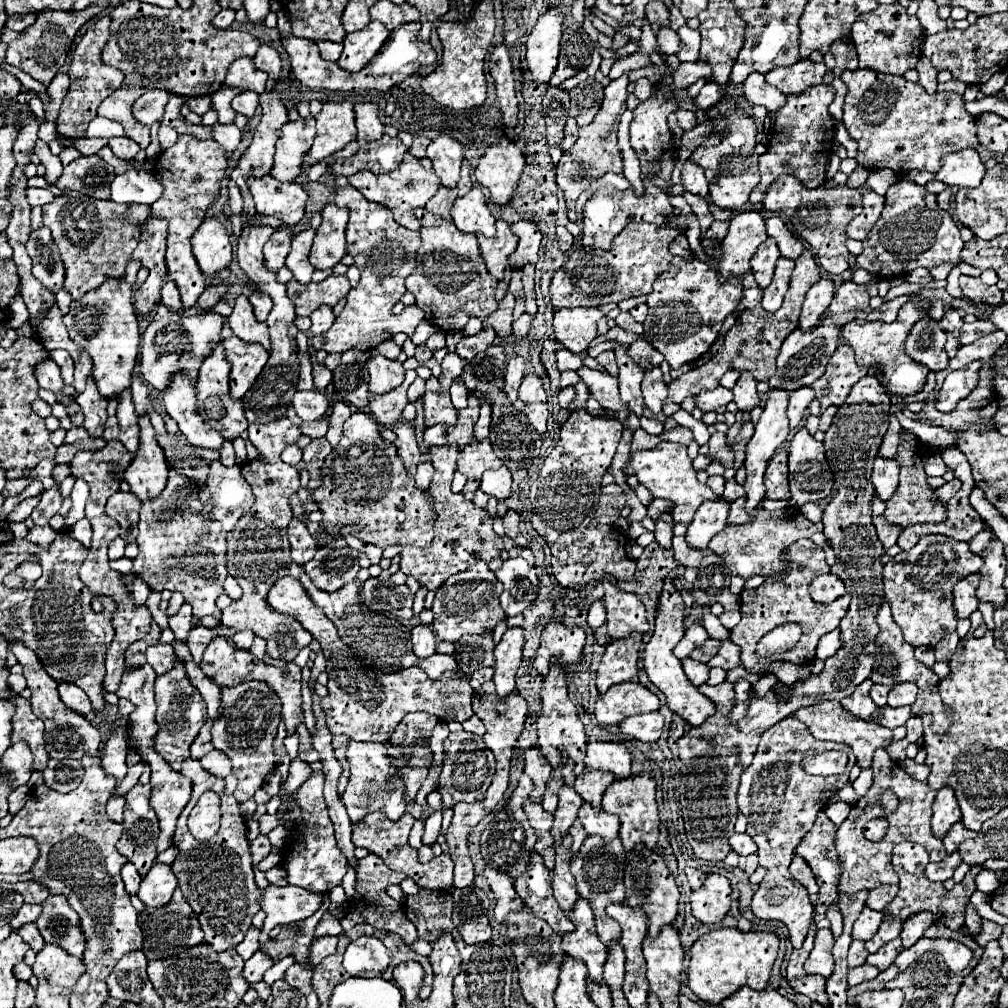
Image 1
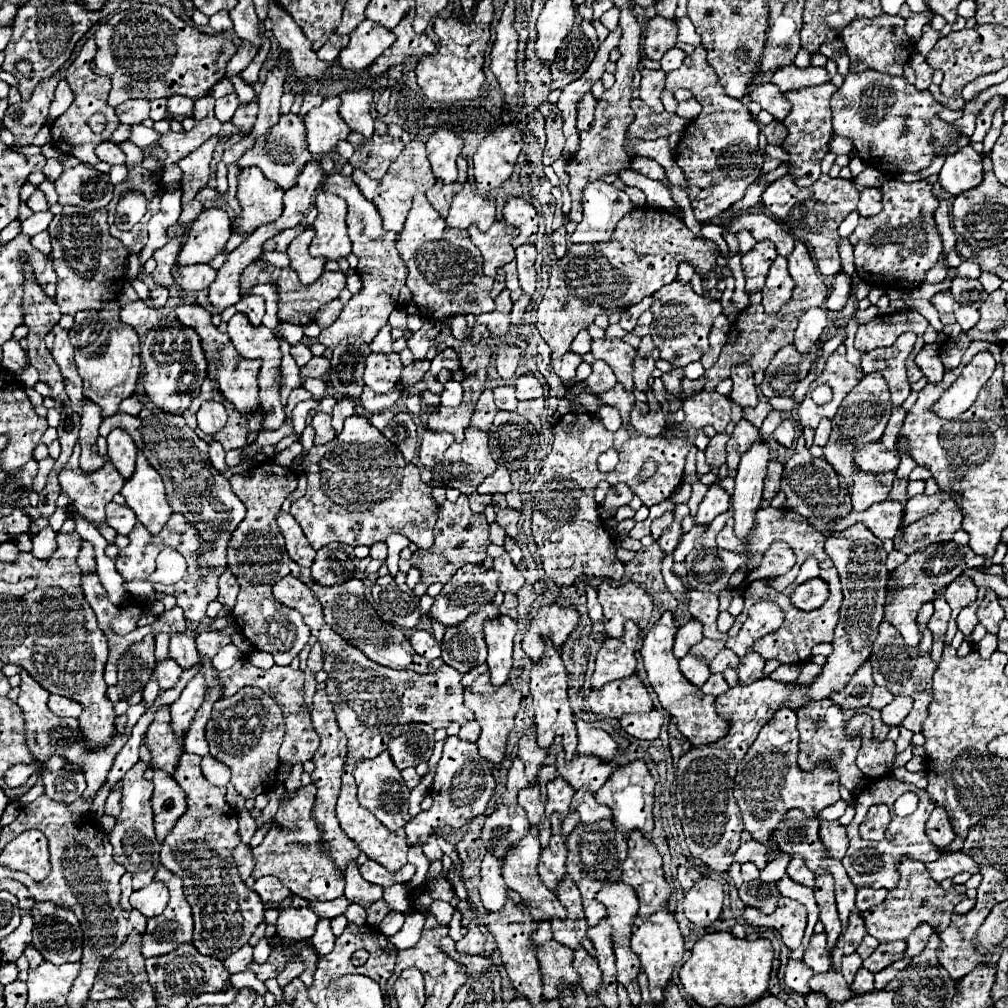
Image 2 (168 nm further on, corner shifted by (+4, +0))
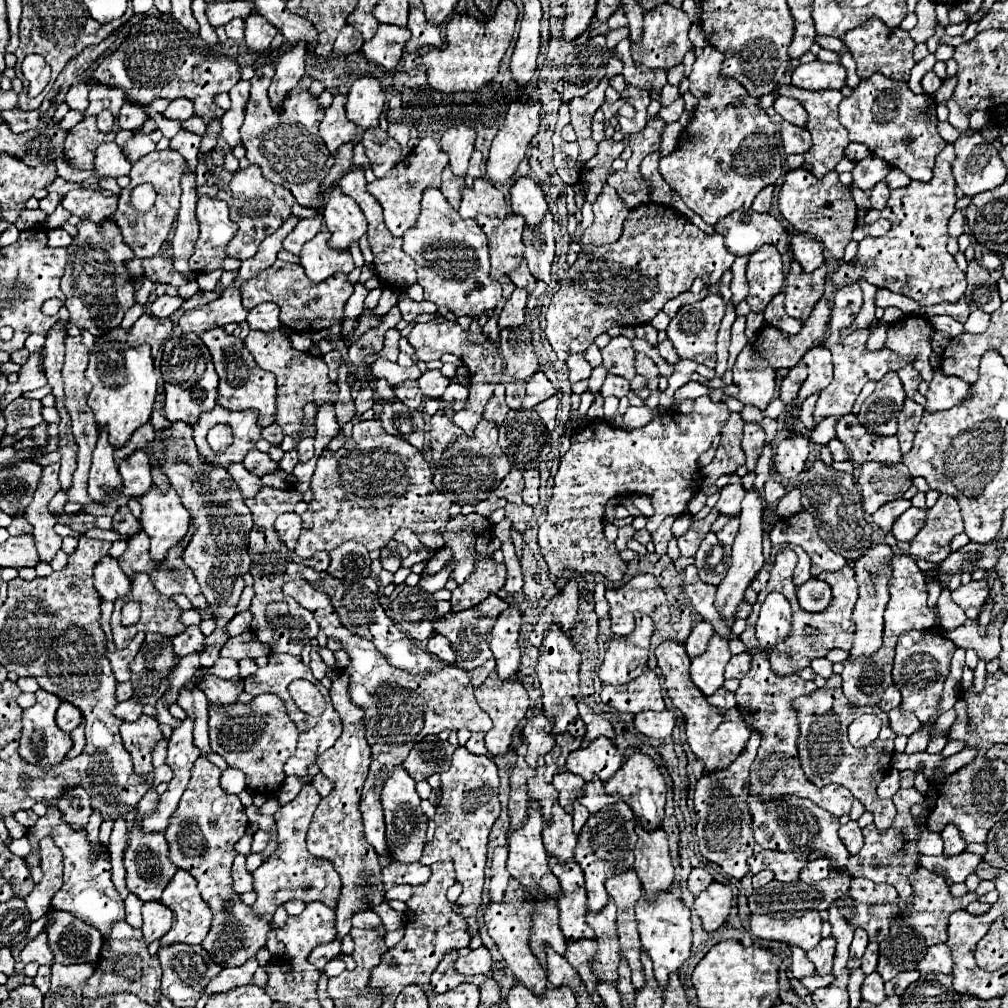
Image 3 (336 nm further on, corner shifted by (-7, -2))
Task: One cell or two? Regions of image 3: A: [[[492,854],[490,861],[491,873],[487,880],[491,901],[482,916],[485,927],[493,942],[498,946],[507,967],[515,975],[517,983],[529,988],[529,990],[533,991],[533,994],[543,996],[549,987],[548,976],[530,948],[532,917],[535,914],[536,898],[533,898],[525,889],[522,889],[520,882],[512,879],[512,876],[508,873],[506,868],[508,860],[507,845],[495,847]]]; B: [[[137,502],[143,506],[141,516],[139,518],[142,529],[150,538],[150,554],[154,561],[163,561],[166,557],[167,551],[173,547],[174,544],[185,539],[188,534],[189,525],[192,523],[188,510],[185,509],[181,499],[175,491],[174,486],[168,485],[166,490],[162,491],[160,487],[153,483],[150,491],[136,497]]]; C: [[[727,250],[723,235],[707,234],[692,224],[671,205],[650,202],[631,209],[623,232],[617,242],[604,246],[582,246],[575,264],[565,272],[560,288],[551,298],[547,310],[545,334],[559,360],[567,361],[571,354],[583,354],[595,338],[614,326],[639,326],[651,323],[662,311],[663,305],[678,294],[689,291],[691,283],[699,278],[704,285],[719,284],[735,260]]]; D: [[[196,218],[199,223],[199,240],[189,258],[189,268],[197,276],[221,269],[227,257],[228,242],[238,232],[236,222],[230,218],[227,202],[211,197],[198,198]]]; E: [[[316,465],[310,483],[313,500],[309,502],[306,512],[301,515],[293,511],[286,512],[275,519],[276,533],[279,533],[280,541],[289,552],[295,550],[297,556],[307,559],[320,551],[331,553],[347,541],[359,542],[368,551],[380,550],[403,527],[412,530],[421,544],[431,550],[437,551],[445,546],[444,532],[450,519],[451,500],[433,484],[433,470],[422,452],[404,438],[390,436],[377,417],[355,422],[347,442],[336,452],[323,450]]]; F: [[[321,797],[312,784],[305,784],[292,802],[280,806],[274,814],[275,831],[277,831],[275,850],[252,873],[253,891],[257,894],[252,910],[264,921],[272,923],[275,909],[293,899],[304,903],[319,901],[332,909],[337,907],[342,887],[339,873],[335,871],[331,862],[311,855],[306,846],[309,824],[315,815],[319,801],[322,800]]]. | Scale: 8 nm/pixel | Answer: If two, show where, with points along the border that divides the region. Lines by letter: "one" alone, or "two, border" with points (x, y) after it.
A: two, border (512, 879), (504, 891), (503, 899), (501, 901), (491, 901)
B: one
C: one
D: one
E: two, border (301, 515), (301, 530), (295, 542), (295, 549)
F: one

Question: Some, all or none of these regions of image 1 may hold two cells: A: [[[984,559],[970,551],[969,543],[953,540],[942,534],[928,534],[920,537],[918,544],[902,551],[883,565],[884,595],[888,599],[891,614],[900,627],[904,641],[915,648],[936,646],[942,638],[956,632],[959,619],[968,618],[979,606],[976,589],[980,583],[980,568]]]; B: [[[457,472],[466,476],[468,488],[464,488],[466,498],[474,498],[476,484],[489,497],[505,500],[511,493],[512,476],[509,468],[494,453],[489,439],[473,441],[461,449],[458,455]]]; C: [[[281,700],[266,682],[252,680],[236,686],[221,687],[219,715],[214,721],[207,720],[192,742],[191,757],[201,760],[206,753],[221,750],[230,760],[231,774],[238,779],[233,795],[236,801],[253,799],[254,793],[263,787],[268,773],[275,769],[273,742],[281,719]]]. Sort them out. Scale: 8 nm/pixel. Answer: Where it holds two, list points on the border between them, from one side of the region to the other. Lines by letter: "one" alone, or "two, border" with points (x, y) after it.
A: two, border (978, 573), (974, 572), (966, 575), (952, 588), (953, 607), (958, 619)
B: two, border (502, 466), (488, 469), (480, 477), (480, 483)
C: two, border (213, 721), (210, 727), (210, 740), (214, 748)

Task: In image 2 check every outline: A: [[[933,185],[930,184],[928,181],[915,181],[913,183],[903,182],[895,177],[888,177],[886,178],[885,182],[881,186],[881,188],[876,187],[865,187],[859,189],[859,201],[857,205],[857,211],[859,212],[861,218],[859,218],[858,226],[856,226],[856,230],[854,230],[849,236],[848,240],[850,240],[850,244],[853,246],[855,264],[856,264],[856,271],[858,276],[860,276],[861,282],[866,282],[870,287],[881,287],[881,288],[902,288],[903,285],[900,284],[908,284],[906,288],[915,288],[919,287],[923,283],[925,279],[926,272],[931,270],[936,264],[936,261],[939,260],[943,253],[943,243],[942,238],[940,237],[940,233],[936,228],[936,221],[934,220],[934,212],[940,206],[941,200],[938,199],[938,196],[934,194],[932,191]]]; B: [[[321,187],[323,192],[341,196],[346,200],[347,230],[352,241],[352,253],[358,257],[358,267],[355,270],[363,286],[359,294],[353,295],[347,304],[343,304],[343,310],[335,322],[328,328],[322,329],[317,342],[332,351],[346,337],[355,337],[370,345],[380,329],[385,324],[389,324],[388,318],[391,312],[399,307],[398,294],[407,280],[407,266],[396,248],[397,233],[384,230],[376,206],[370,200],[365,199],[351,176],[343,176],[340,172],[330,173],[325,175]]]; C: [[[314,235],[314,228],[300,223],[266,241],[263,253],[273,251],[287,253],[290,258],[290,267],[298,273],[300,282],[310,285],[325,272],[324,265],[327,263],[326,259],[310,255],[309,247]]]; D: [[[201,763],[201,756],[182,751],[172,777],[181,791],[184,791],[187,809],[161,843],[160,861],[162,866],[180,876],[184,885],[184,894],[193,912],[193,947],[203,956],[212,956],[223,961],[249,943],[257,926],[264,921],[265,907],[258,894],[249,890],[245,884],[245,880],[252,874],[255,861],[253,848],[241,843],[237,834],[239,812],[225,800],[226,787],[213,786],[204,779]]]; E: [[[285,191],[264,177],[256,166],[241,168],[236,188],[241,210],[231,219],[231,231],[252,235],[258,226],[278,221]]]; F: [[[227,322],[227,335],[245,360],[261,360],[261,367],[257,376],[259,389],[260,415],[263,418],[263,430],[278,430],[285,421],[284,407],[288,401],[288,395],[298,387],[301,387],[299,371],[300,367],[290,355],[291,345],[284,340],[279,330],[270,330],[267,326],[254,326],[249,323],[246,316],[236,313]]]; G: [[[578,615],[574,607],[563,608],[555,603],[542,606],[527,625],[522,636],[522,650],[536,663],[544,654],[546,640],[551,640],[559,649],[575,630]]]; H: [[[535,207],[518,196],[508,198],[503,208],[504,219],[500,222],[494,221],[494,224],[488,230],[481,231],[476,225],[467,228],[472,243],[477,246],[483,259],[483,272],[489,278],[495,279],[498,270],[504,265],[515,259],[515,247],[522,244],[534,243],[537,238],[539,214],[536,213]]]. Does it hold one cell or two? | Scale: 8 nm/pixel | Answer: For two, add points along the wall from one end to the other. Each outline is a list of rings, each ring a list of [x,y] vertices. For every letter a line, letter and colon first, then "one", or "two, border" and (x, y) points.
A: two, border (880, 189), (882, 206), (879, 212), (861, 217)
B: one
C: two, border (306, 226), (287, 246), (287, 252)
D: two, border (241, 843), (231, 851), (231, 860), (239, 876), (244, 881)
E: one
F: two, border (273, 330), (281, 352), (280, 400), (284, 405)
G: one
H: two, border (503, 220), (518, 230), (512, 239), (514, 247)

